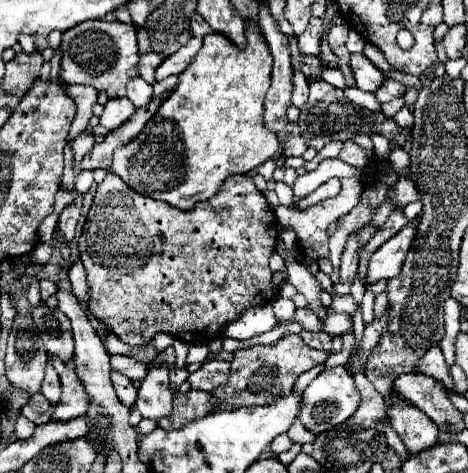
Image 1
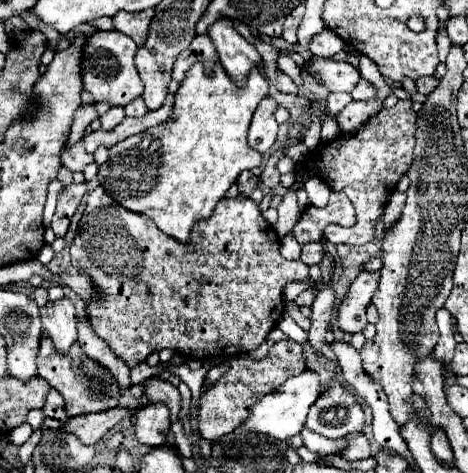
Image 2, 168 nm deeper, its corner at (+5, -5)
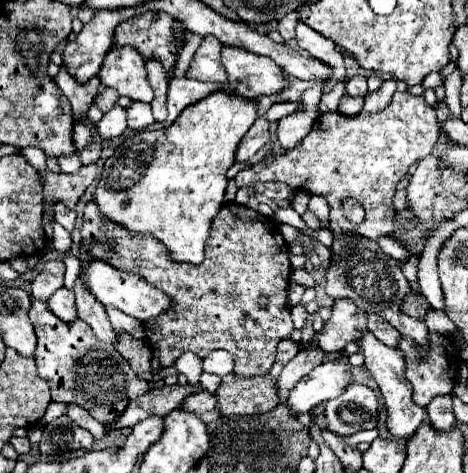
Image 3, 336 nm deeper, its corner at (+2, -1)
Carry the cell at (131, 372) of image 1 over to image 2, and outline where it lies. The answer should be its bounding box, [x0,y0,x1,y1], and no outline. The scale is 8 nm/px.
[142,376,180,422]

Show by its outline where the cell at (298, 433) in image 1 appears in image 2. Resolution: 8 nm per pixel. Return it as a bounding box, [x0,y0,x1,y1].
[300,428,346,454]

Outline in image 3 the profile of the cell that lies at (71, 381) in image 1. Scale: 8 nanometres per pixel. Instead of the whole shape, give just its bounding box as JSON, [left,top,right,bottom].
[29,298,149,424]

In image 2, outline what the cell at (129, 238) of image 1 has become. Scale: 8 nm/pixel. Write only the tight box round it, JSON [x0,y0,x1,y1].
[70,186,308,368]

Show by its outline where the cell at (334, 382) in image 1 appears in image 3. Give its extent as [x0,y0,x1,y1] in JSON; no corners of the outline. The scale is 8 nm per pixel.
[327,384,379,436]

